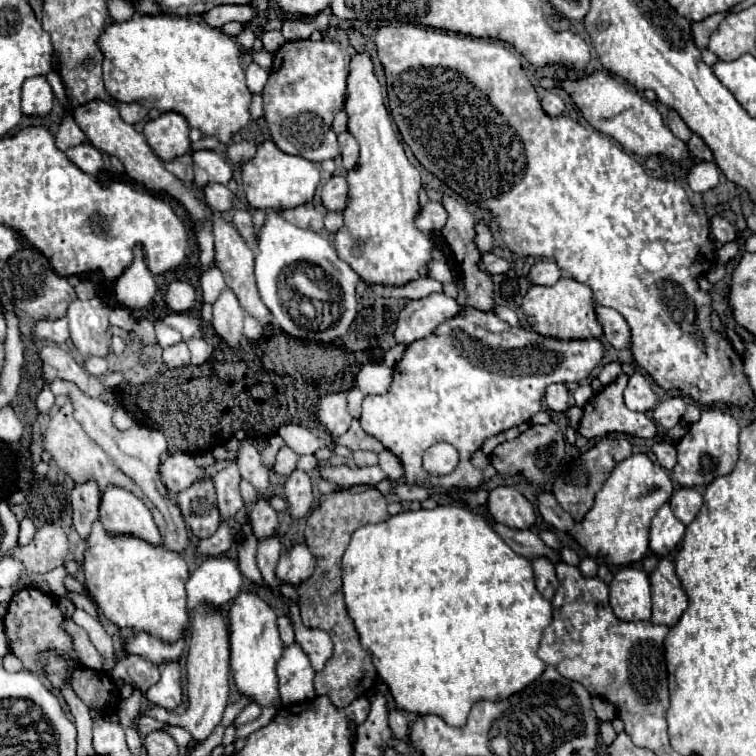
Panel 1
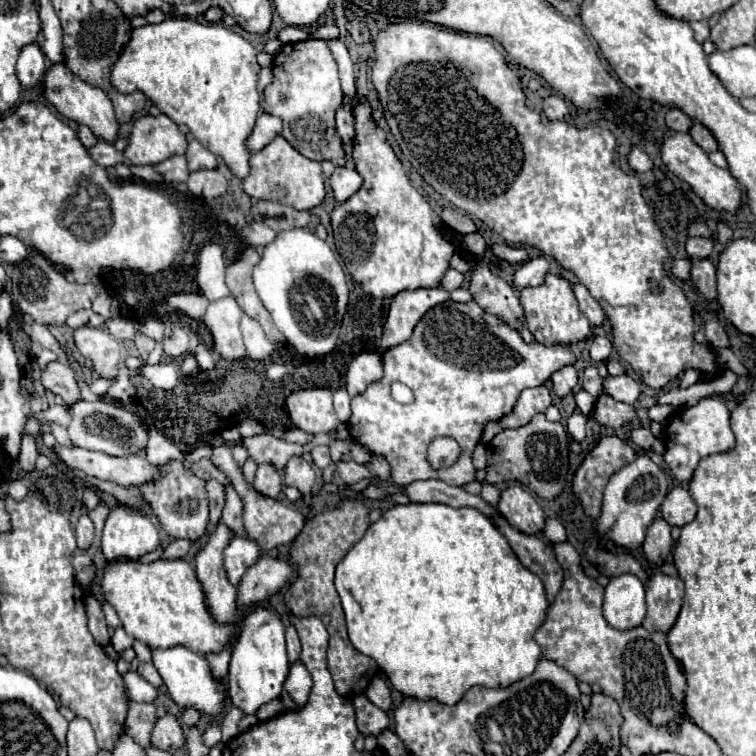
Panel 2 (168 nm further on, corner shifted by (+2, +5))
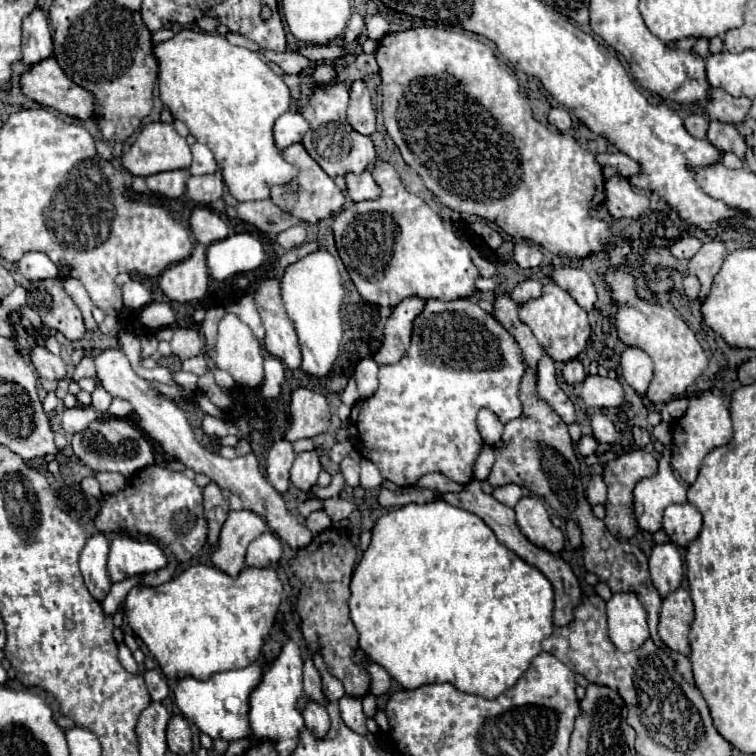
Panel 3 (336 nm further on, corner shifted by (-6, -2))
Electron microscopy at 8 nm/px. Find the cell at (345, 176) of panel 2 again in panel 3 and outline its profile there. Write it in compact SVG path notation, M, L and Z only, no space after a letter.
M363 171L361 175L347 173L347 175L345 175L345 181L347 181L349 197L351 197L353 201L377 199L377 197L381 195L379 185L373 181L373 177L371 177L371 173L369 173L369 171Z

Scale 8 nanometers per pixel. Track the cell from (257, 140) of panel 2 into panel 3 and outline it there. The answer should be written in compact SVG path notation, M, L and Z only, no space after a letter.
M287 111L275 123L275 143L279 149L285 149L293 143L299 143L307 131L307 119L299 111Z

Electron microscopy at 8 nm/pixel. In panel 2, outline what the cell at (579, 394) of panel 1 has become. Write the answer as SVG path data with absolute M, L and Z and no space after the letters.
M579 390L579 392L575 394L575 400L577 400L579 410L581 410L585 416L589 416L589 414L591 414L591 408L595 406L595 396L591 396L591 394L585 392L585 390Z

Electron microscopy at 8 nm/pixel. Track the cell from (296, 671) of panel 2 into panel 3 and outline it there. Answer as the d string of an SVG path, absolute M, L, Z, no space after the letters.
M309 701L309 705L305 707L303 711L303 717L305 717L305 727L317 737L317 739L323 739L331 727L331 721L329 721L329 713L323 705L315 703L315 701Z

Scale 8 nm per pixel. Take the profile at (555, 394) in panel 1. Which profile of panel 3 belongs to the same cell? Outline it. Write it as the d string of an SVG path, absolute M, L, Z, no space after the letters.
M571 359L571 361L567 361L565 363L565 369L563 369L563 377L565 377L565 381L569 383L569 385L577 385L577 383L581 383L583 379L585 379L585 369L583 369L583 365L581 365L581 361L579 359Z

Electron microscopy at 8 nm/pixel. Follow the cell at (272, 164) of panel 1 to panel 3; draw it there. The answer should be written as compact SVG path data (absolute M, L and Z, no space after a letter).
M295 143L283 151L283 157L287 163L293 163L299 167L299 175L287 185L287 187L273 187L271 189L271 201L277 207L283 207L283 211L295 215L303 223L317 223L321 219L331 217L333 213L339 213L345 205L345 195L335 185L335 181L311 159L311 155L305 151L303 143Z

